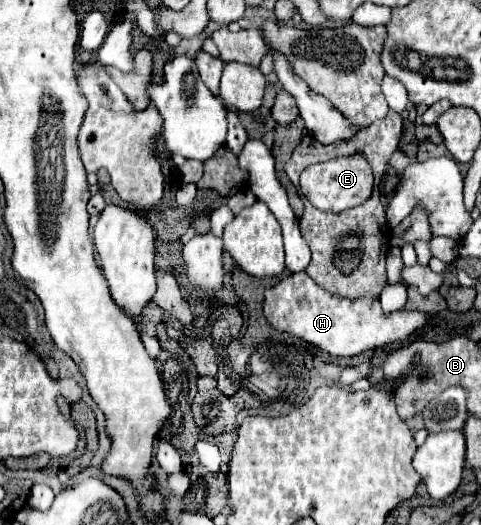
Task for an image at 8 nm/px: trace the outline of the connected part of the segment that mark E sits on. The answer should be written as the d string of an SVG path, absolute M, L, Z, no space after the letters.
M359 154L327 160L323 164L313 164L301 174L301 190L303 190L305 198L319 210L341 212L341 210L359 206L371 196L371 188L373 188L371 168L369 168L367 160Z

